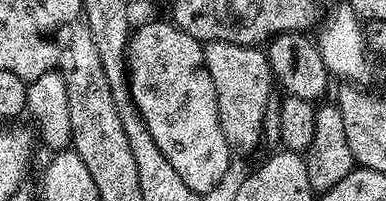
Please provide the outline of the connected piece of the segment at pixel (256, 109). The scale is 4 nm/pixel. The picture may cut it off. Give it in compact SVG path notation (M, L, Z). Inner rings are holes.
M227 41L204 44L204 49L205 68L211 73L211 81L215 84L215 97L219 105L219 125L229 142L229 150L233 153L253 151L263 143L264 110L267 107L267 99L275 87L273 73L269 69L268 54L257 47L244 47Z

